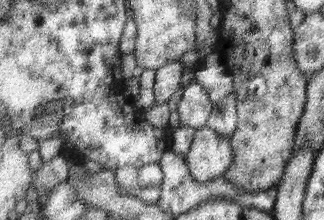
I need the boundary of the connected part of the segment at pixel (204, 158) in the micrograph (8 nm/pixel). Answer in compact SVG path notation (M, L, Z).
M210 126L198 129L185 160L193 180L198 183L225 176L235 160L230 137L218 136L216 129Z

